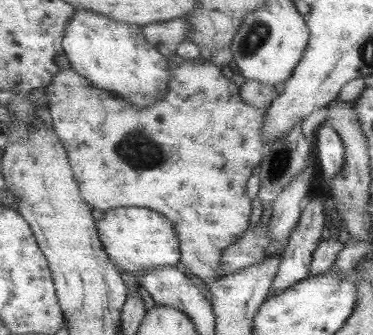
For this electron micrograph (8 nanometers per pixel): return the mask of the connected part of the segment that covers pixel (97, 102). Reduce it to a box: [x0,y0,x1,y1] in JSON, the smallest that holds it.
[43,56,269,284]

